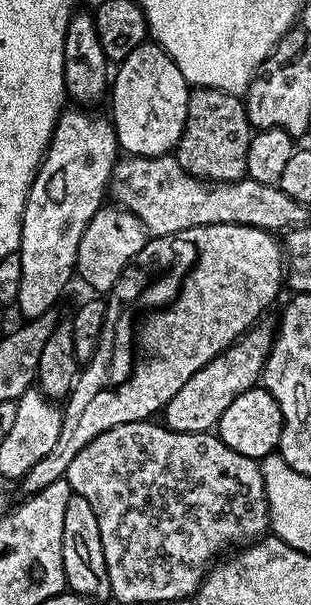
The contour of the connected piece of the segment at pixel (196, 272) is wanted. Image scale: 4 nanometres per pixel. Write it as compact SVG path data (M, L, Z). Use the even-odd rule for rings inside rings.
M207 224L206 226L200 226L199 228L187 228L183 232L175 232L174 234L168 234L167 236L163 236L162 238L158 238L156 236L150 237L148 241L146 241L145 246L141 249L140 252L134 256L134 258L129 261L127 264L127 268L123 271L123 273L119 276L119 280L115 285L113 285L112 290L119 290L119 284L121 288L123 288L123 306L119 308L119 310L113 310L113 318L121 318L121 316L127 316L127 324L129 324L129 366L127 366L127 372L125 372L125 376L119 380L119 382L115 382L115 376L111 376L113 374L113 370L105 370L107 366L105 366L105 360L101 360L101 354L93 354L91 356L91 360L87 363L84 363L83 369L77 375L77 381L73 383L73 391L69 393L69 397L64 399L63 402L63 413L61 415L61 427L59 428L59 440L55 440L55 448L51 448L51 452L47 452L47 456L43 456L43 460L39 460L39 464L35 464L35 468L31 468L27 473L25 473L24 478L20 479L19 486L22 486L23 489L26 491L24 492L26 495L33 495L35 493L39 493L39 491L49 484L54 483L55 481L59 481L64 479L65 473L67 472L67 464L71 464L71 460L75 460L75 456L79 456L79 452L83 452L83 448L87 448L87 444L91 444L91 440L95 440L95 436L99 436L103 432L107 432L111 428L115 428L119 424L131 424L132 422L144 422L146 420L152 419L154 417L153 413L164 411L165 406L171 400L171 396L175 396L175 392L179 392L179 388L183 388L183 384L187 384L187 380L191 380L191 376L195 376L195 372L199 372L199 368L203 368L211 359L215 356L219 356L222 352L229 347L232 342L237 341L238 338L243 337L247 330L250 330L251 327L258 325L262 321L261 313L264 312L265 309L268 308L269 305L272 304L273 301L277 298L277 293L280 292L281 286L283 290L283 283L286 281L287 278L287 259L285 256L285 251L283 249L282 243L279 241L278 235L276 233L267 231L267 230L260 230L259 228L251 228L250 226L244 226L243 224ZM187 246L189 248L197 248L199 252L191 252L191 258L189 260L185 260L185 270L173 270L173 264L169 262L169 258L173 256L173 250L181 250L181 248L185 248L187 250Z

